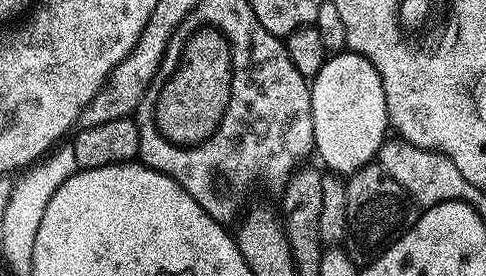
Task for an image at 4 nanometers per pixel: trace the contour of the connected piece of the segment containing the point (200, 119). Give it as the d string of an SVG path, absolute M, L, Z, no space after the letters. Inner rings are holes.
M215 29L195 34L187 43L183 59L157 93L155 124L161 135L179 146L203 143L215 131L229 103L232 92L230 44Z

